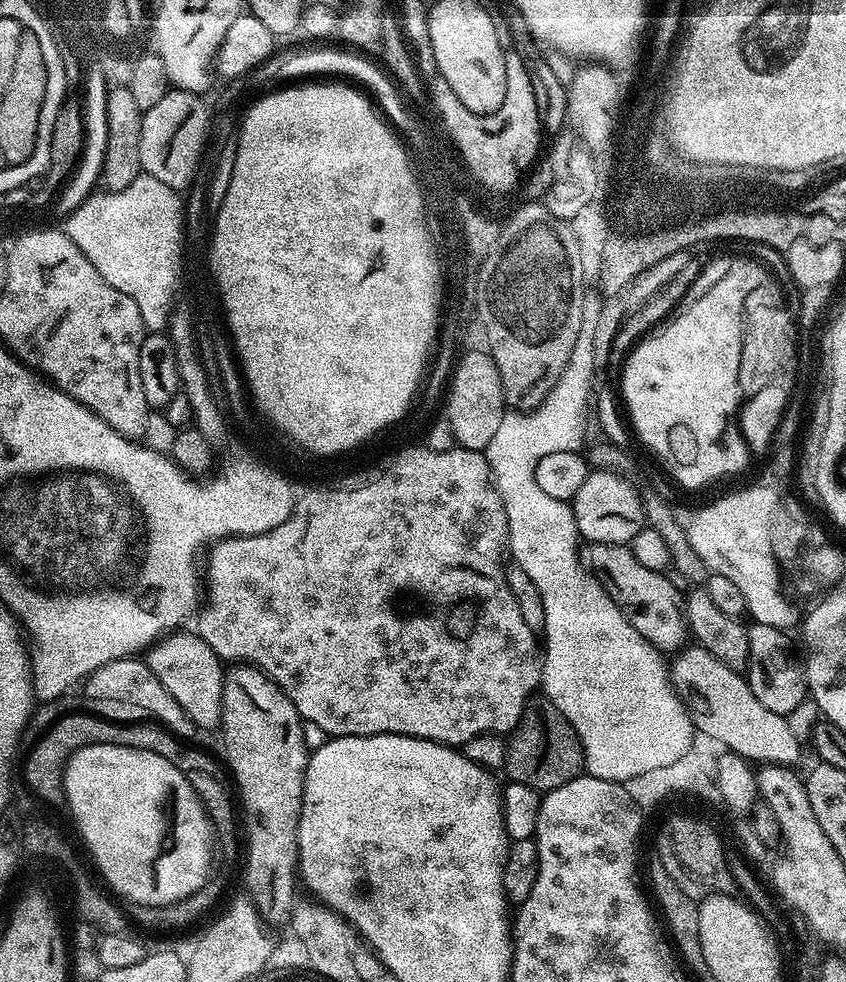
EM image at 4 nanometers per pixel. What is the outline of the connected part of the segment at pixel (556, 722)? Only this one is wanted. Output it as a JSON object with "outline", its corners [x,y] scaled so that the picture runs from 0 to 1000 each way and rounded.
{"outline":[[[635,707],[624,715],[623,728],[604,746],[599,755],[600,771],[595,785],[600,786],[604,796],[617,796],[639,809],[654,807],[660,800],[669,800],[677,792],[691,785],[690,761],[674,735],[648,714],[647,709]]]}

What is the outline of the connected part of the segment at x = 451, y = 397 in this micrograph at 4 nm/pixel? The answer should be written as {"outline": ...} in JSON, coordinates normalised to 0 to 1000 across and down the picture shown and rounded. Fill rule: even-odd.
{"outline":[[[565,356],[559,363],[553,363],[544,379],[540,379],[538,392],[531,394],[527,410],[527,427],[540,453],[561,460],[572,460],[579,446],[584,446],[589,439],[589,434],[593,434],[593,426],[598,422],[593,385],[589,381],[589,373],[584,373],[576,357]]]}

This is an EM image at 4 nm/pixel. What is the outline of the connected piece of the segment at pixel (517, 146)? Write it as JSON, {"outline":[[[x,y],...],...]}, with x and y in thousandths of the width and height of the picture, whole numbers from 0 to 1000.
{"outline":[[[612,59],[612,77],[610,77],[610,86],[605,86],[603,92],[605,98],[599,98],[599,102],[596,103],[598,108],[596,114],[587,115],[589,120],[593,120],[596,116],[603,118],[603,126],[598,126],[596,132],[596,143],[589,143],[589,138],[577,136],[577,133],[582,132],[579,120],[586,118],[580,116],[566,118],[551,112],[551,108],[546,108],[537,92],[532,92],[528,88],[519,89],[511,94],[511,102],[517,106],[514,109],[518,111],[518,118],[520,120],[530,118],[534,134],[544,138],[548,155],[553,155],[553,163],[558,163],[558,171],[561,171],[563,175],[571,180],[571,185],[577,184],[576,195],[582,198],[603,195],[621,178],[619,167],[629,171],[635,166],[634,154],[638,151],[638,138],[641,140],[636,108],[631,108],[631,88],[626,88],[626,75],[622,75],[622,67],[617,59]]]}

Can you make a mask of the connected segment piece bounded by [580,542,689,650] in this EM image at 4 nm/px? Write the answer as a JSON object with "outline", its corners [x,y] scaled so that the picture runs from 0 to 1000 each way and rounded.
{"outline":[[[691,553],[686,558],[686,573],[714,598],[716,605],[721,605],[745,637],[749,637],[749,642],[754,642],[759,650],[771,655],[772,660],[799,662],[810,655],[809,644],[811,648],[814,638],[809,629],[806,603],[788,591],[785,582],[774,582],[759,576],[759,572],[749,568],[743,555]]]}

